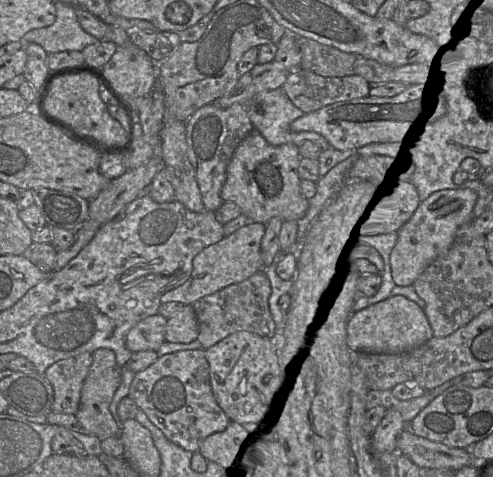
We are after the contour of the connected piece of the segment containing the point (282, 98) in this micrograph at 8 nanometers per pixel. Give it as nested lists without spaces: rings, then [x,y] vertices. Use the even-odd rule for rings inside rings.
[[[282,87],[259,92],[250,103],[241,105],[254,128],[273,146],[292,143],[298,147],[304,141],[312,141],[322,150],[330,148],[328,141],[314,131],[291,131],[291,122],[304,112],[289,100]]]

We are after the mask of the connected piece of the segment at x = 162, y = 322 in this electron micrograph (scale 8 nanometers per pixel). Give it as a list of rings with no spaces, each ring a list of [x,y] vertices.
[[[160,314],[149,316],[132,327],[125,338],[125,344],[132,353],[157,351],[165,342],[164,332],[167,319]]]

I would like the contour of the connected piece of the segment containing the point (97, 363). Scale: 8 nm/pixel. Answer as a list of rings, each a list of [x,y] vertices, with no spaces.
[[[99,348],[93,352],[93,362],[84,381],[79,408],[75,414],[83,433],[96,436],[100,441],[110,437],[119,437],[120,425],[116,424],[109,405],[121,383],[121,369],[117,364],[115,353],[108,348]]]

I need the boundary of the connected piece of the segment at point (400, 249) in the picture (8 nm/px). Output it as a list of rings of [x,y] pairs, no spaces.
[[[457,187],[436,191],[420,202],[411,218],[398,231],[390,254],[391,275],[397,286],[412,286],[430,263],[447,252],[457,230],[474,219],[476,201],[476,191]]]

